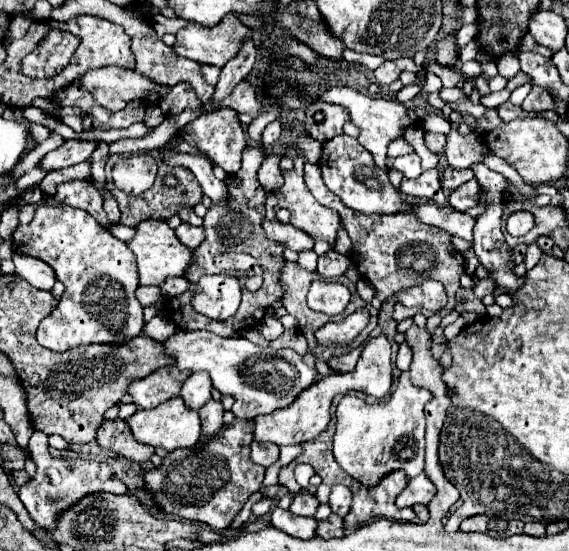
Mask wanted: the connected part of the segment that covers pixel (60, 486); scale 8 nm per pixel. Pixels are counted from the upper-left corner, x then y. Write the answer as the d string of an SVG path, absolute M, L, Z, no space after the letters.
M34 430L28 450L30 458L36 464L36 474L30 478L28 484L20 486L18 496L28 510L30 518L42 528L42 530L52 530L56 528L56 516L64 512L64 508L70 508L76 504L76 500L82 500L84 496L96 494L96 492L112 492L112 494L126 494L126 484L110 470L108 464L98 462L98 460L84 460L84 458L72 458L72 460L62 460L62 458L52 458L48 451L48 437L46 434Z

